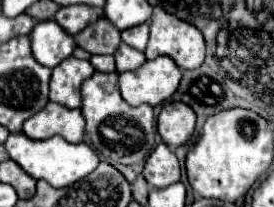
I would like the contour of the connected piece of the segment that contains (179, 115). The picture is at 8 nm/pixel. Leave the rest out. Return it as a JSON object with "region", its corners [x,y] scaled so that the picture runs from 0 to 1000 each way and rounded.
{"region":[[[609,493],[573,570],[573,638],[609,705],[668,705],[712,638],[712,541],[682,502]]]}

